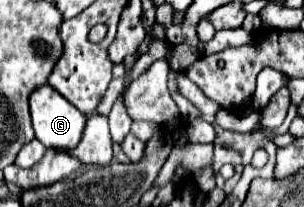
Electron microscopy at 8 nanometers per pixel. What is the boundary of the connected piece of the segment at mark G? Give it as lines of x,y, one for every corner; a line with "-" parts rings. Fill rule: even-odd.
51,85
37,87
29,97
35,137
47,149
73,149
83,135
85,115

